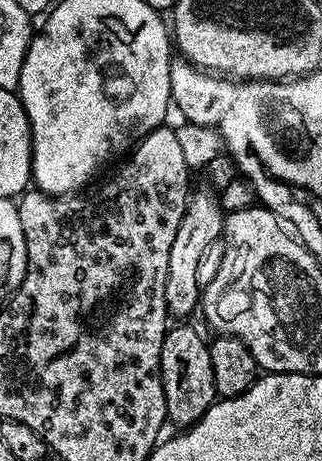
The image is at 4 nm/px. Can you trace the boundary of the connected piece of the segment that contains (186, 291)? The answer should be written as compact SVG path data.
M193 189L191 191L189 200L188 200L188 207L184 210L184 215L182 216L182 224L178 224L178 236L174 236L174 248L170 248L170 268L168 269L168 279L166 280L166 294L165 294L165 306L168 309L169 315L173 319L176 320L184 320L187 318L184 318L187 316L188 313L191 312L192 309L199 307L202 302L202 278L200 282L200 261L204 258L204 253L207 252L208 249L211 248L212 245L217 245L218 239L223 235L224 232L224 220L225 220L226 214L225 211L222 209L219 197L215 193L211 194L208 190L196 190Z

